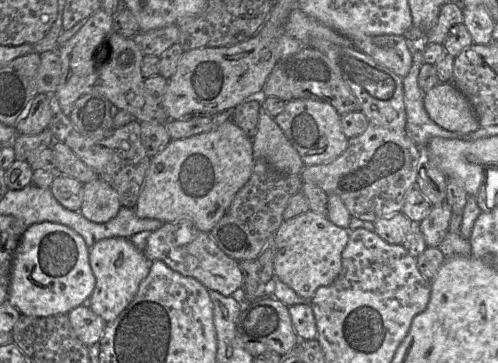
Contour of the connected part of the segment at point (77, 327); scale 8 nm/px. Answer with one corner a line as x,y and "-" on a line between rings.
78,306
68,314
77,337
88,347
98,343
107,323
89,306

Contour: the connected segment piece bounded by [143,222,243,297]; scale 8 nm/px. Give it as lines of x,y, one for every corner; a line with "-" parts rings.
166,222
153,231
147,239
143,251
150,261
162,261
172,270
201,282
208,291
216,291
229,297
234,292
240,292
243,284
243,274
239,262
225,254
216,244
210,233
196,231
195,239
189,244
178,246
175,243
175,232
181,224

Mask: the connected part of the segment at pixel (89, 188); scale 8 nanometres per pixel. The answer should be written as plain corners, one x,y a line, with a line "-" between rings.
101,178
83,184
81,214
95,223
116,217
122,204
117,191

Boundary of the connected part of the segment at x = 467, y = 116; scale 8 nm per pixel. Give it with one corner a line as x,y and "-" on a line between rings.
451,82
425,92
423,102
429,117
448,131
469,134
480,127
471,103

